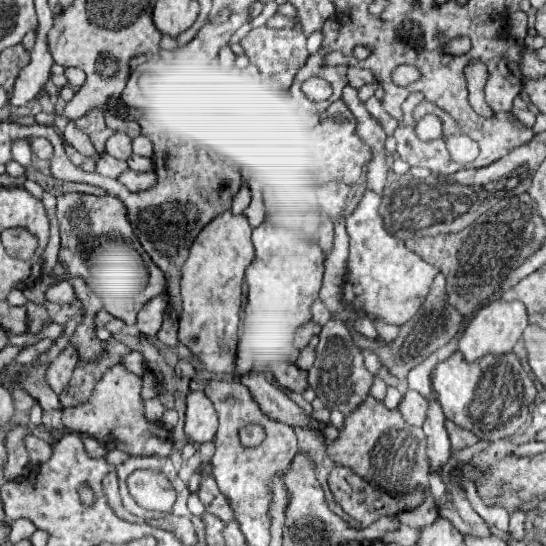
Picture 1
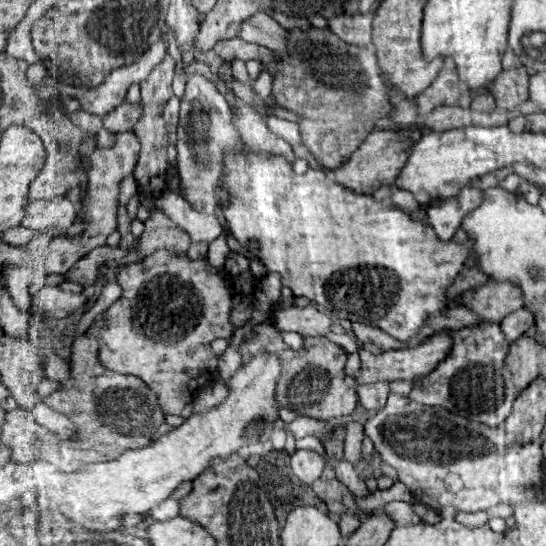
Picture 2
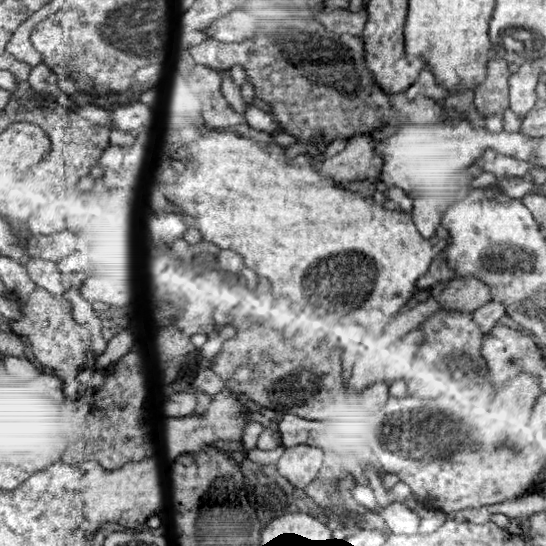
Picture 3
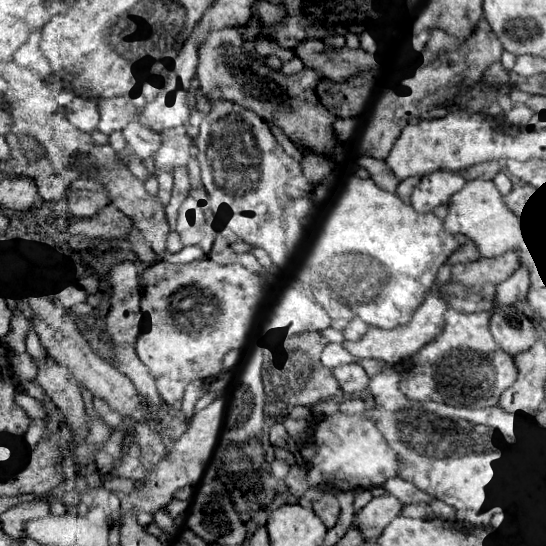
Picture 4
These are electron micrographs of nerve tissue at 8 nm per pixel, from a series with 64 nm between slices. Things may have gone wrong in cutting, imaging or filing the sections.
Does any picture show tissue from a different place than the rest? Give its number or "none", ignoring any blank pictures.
1

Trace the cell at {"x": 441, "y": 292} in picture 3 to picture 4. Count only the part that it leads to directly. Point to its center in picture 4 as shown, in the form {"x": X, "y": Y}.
{"x": 483, "y": 271}

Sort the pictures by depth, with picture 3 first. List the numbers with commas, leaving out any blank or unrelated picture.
3, 2, 4

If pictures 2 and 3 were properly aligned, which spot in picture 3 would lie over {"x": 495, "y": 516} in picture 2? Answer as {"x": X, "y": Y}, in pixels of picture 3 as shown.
{"x": 501, "y": 516}

